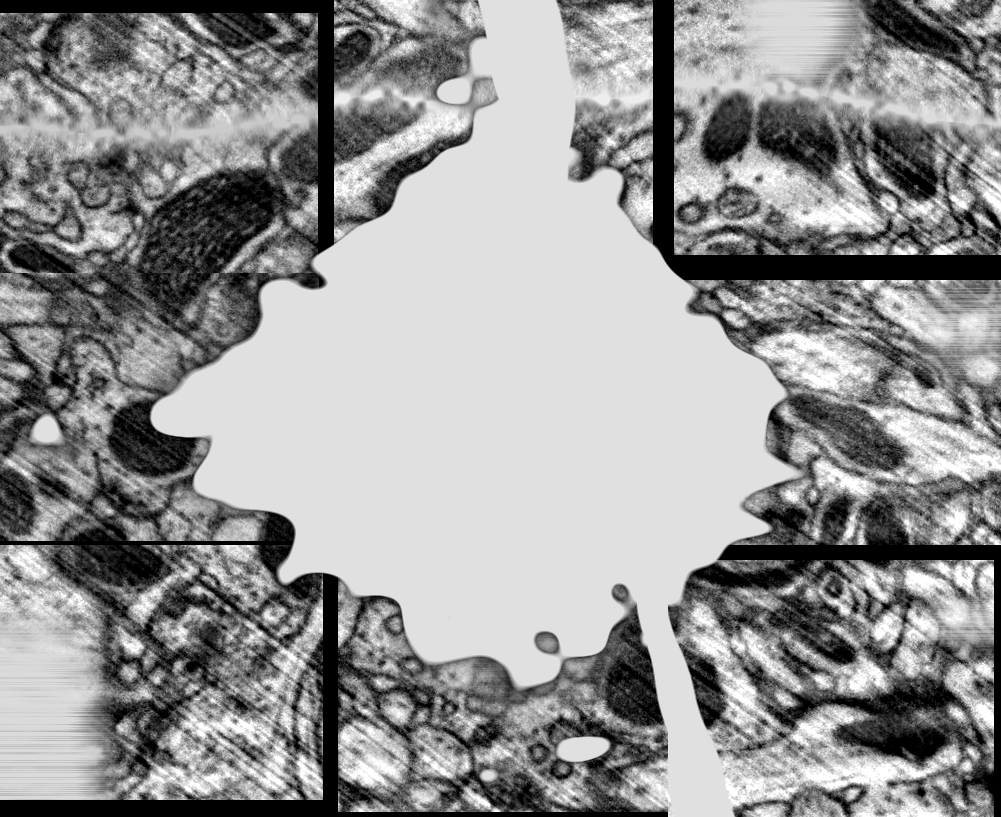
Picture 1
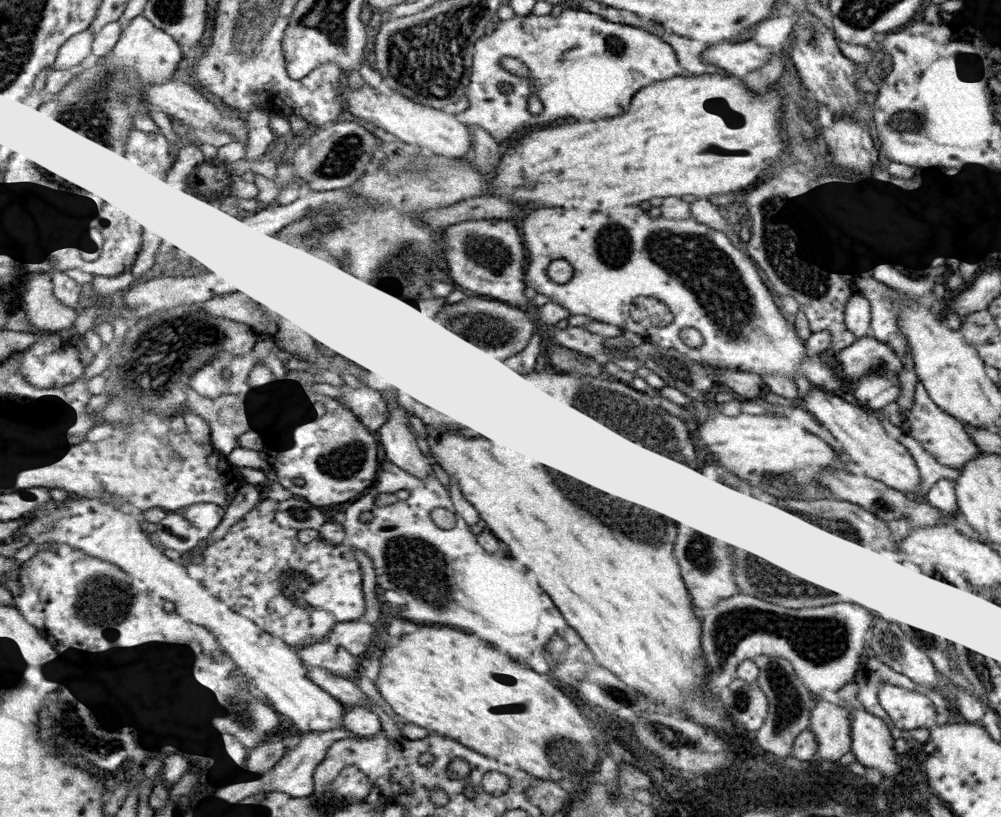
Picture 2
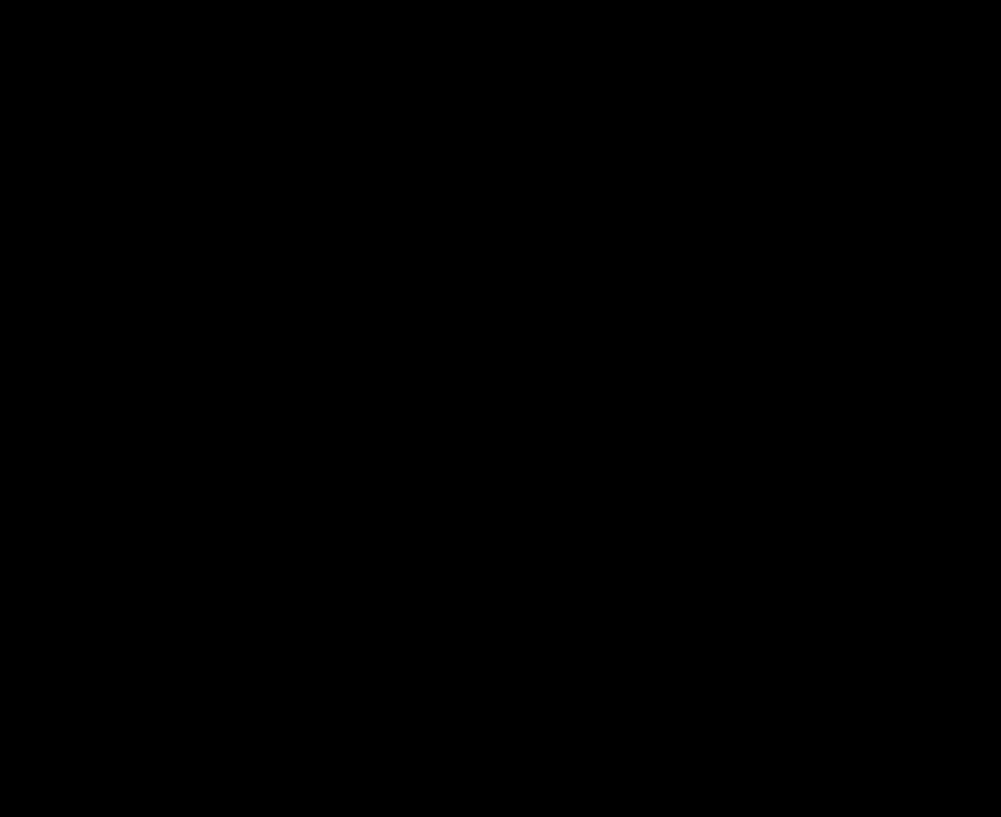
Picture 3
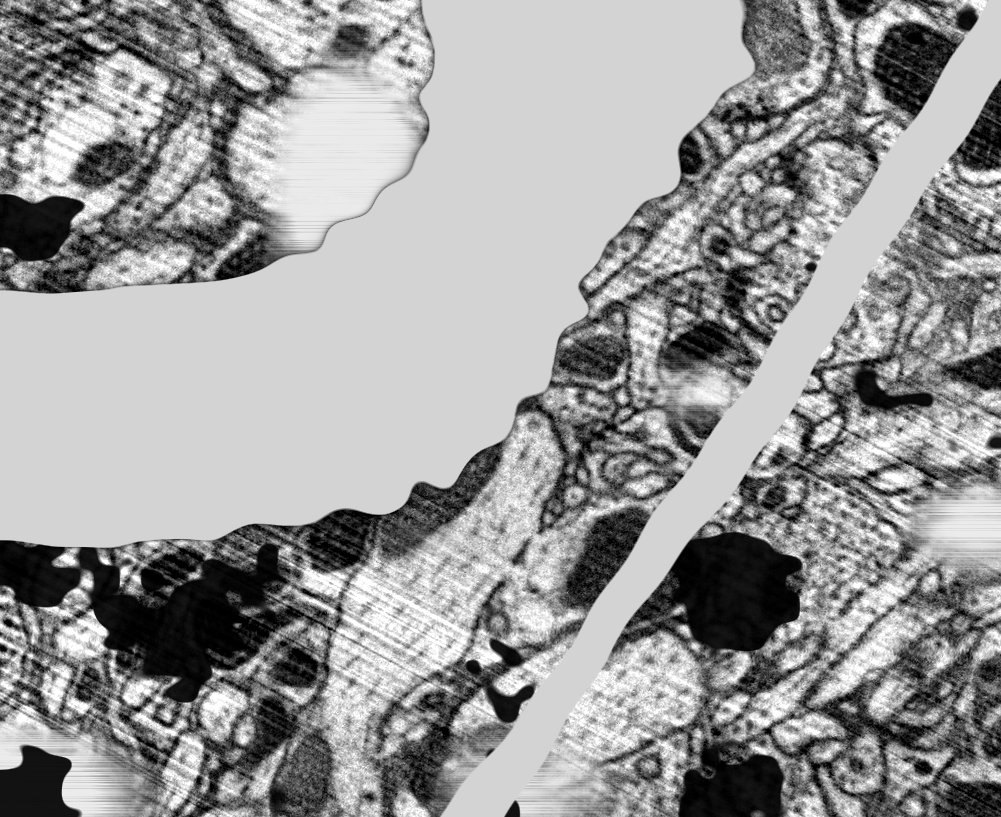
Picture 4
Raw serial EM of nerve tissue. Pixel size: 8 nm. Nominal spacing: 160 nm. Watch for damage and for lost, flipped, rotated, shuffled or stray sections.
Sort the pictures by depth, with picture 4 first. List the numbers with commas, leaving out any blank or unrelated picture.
4, 2, 1

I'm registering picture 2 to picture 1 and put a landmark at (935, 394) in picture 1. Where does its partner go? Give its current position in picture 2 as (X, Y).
(833, 474)

